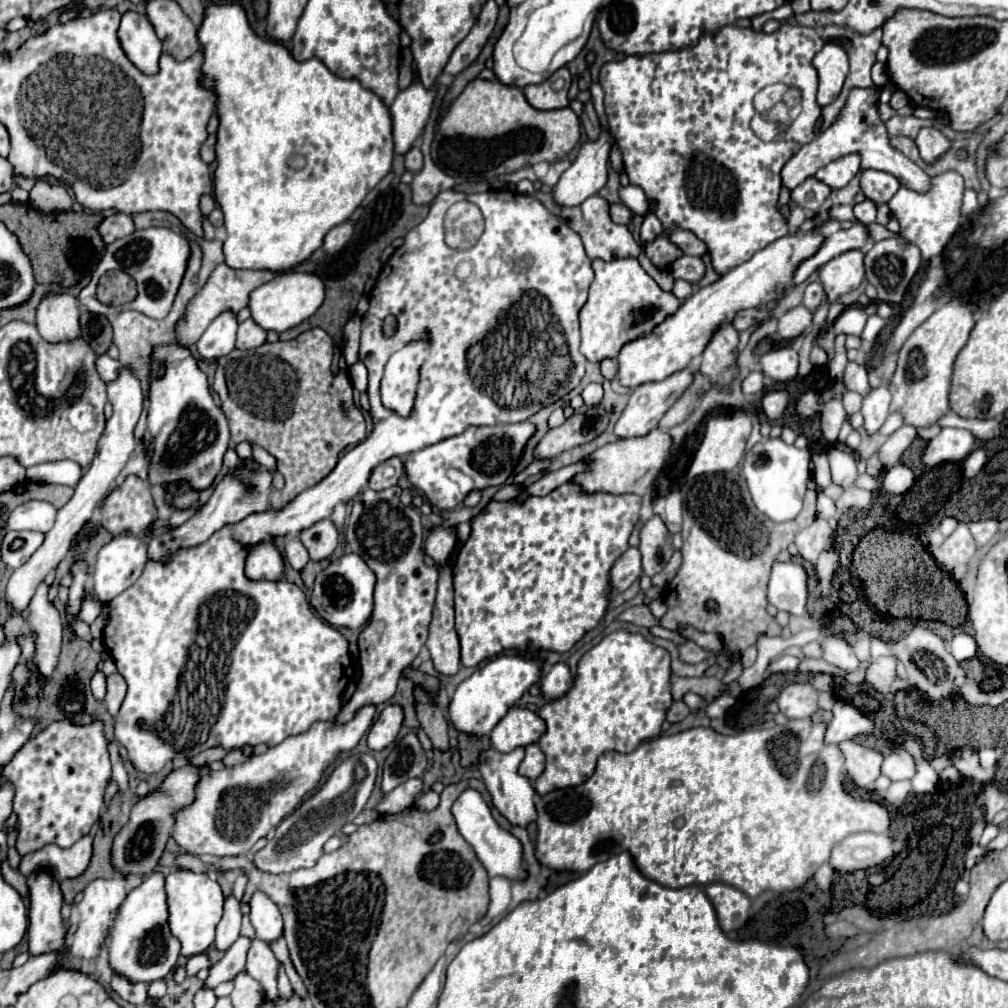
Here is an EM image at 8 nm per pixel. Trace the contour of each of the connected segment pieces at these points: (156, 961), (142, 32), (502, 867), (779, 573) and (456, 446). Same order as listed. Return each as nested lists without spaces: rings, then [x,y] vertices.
[[[161,871],[151,873],[139,887],[127,893],[117,921],[107,937],[109,965],[125,975],[129,981],[151,983],[169,975],[179,957],[179,941],[173,939],[167,927],[167,903],[165,903],[165,875]]]
[[[135,11],[123,13],[117,37],[125,55],[137,69],[141,69],[147,75],[157,73],[161,41],[145,15],[139,15]]]
[[[465,789],[457,801],[451,807],[451,813],[455,817],[457,829],[463,835],[463,839],[473,847],[477,859],[483,863],[483,867],[487,869],[489,877],[507,877],[507,879],[525,879],[527,873],[521,867],[521,843],[519,839],[515,839],[511,833],[503,831],[495,819],[491,817],[491,809],[485,803],[485,799],[481,797],[479,791],[475,789]]]
[[[775,563],[769,579],[767,599],[779,611],[805,615],[807,603],[807,573],[797,563]]]
[[[529,421],[493,427],[469,427],[461,435],[409,453],[405,461],[405,473],[409,481],[427,495],[431,505],[441,511],[451,511],[463,503],[469,491],[505,483],[513,473],[527,439],[533,433],[535,425]]]

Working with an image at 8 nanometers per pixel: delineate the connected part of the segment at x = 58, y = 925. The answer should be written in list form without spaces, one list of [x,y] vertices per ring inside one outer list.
[[[49,871],[33,873],[27,879],[29,891],[31,891],[31,909],[29,909],[29,929],[27,929],[27,941],[29,941],[29,953],[41,955],[41,953],[57,953],[61,957],[69,945],[67,945],[67,925],[61,917],[61,903],[63,895],[59,891],[59,883],[53,879]]]

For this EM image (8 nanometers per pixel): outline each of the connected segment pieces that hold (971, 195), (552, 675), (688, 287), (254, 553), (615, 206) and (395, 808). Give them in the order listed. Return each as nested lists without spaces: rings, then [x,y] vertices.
[[[973,189],[965,191],[963,195],[963,205],[961,205],[961,215],[963,217],[971,217],[973,213],[977,213],[977,193]]]
[[[557,663],[553,665],[553,669],[549,671],[549,675],[541,681],[541,693],[547,699],[559,699],[563,697],[569,687],[571,687],[571,671],[567,663]]]
[[[677,279],[674,282],[672,293],[680,300],[685,299],[692,292],[692,285],[682,279]]]
[[[271,541],[259,543],[249,549],[249,557],[245,561],[245,575],[253,581],[283,581],[285,579],[285,563],[279,551]]]
[[[611,203],[609,205],[609,215],[611,215],[611,221],[613,223],[627,225],[629,223],[629,217],[631,217],[631,211],[623,203]]]
[[[407,779],[405,783],[401,783],[397,789],[393,789],[375,809],[379,813],[401,813],[409,807],[413,807],[415,799],[421,795],[423,785],[417,785],[417,779]]]

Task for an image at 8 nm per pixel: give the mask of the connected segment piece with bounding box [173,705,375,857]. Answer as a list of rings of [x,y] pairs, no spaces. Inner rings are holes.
[[[369,705],[345,725],[335,725],[333,719],[319,721],[309,731],[287,737],[267,753],[251,755],[243,765],[225,767],[221,771],[203,769],[197,783],[195,803],[177,813],[173,839],[191,855],[229,857],[249,851],[261,837],[299,807],[305,795],[317,787],[327,765],[341,751],[349,751],[359,743],[361,735],[371,727],[373,713],[375,707]]]

